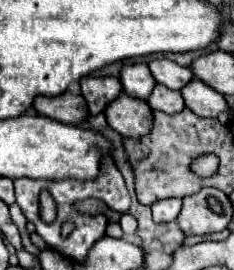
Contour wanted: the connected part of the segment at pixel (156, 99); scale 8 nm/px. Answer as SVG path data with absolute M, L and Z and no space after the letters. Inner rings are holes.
M156 84L150 98L148 98L148 104L152 110L160 110L166 114L178 114L184 108L184 98L180 92L170 90L162 84Z

